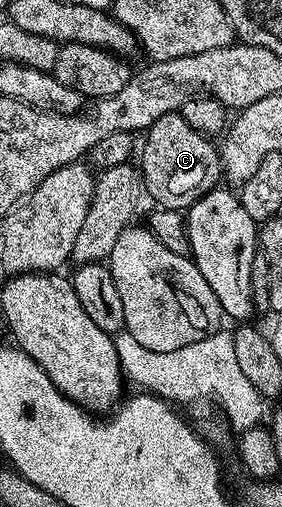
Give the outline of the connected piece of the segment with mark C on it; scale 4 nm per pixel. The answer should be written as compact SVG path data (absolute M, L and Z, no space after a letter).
M182 112L161 115L161 119L157 119L151 128L146 130L144 137L147 138L144 141L142 138L141 156L138 158L137 165L141 170L146 196L151 196L156 201L154 203L156 206L186 211L191 208L193 203L197 203L197 199L201 199L220 184L221 153L216 142L203 133L193 131L193 127L189 127L189 123L185 123Z

